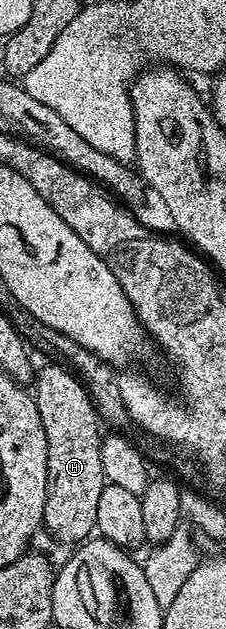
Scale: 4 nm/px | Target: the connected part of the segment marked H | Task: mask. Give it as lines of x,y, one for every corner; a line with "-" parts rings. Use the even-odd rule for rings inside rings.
58,361
46,364
47,367
37,368
36,382
32,387
34,404
40,413
40,425
44,425
42,437
48,453
42,522
45,530
50,530
52,538
62,543
81,545
95,534
96,507
101,490
107,484
102,464
104,431
101,431
98,411
86,384
69,366

